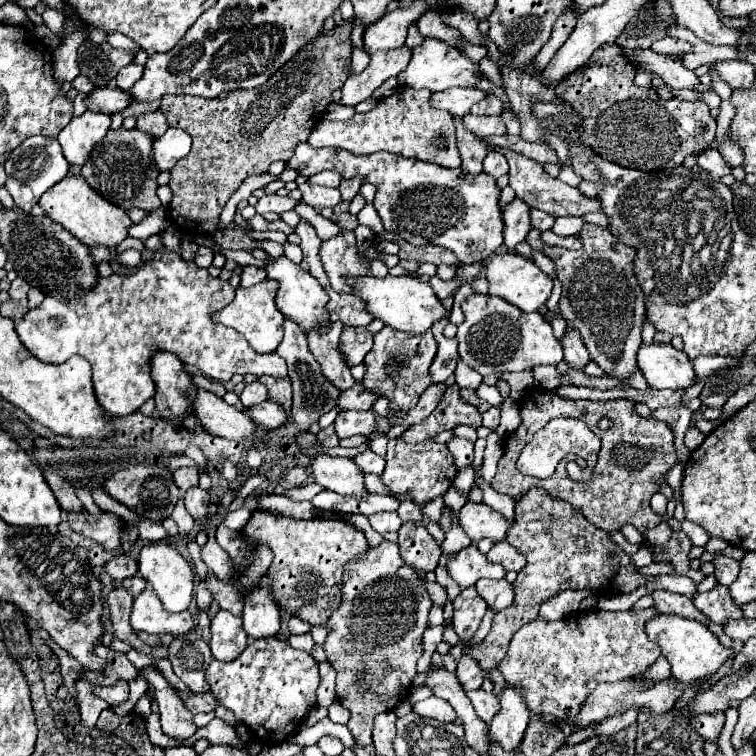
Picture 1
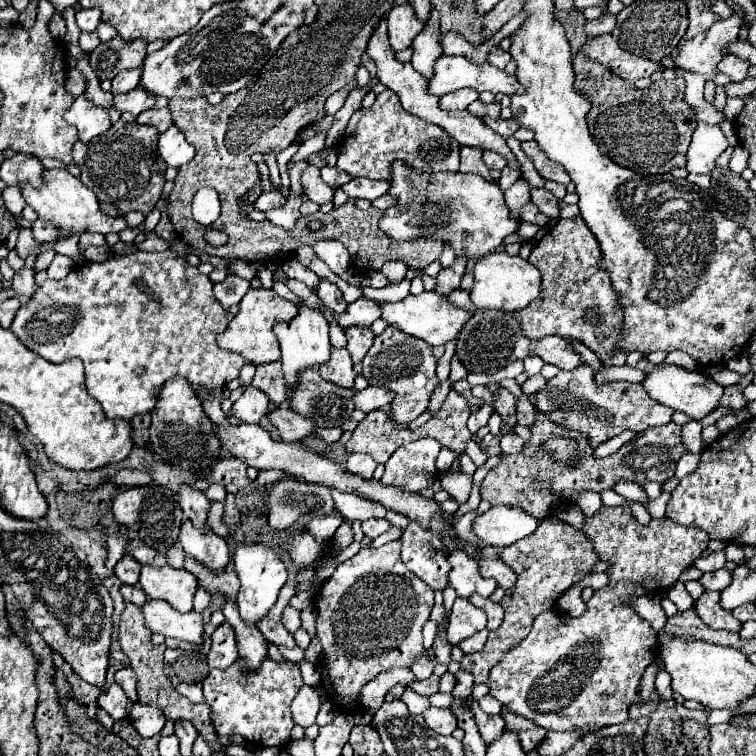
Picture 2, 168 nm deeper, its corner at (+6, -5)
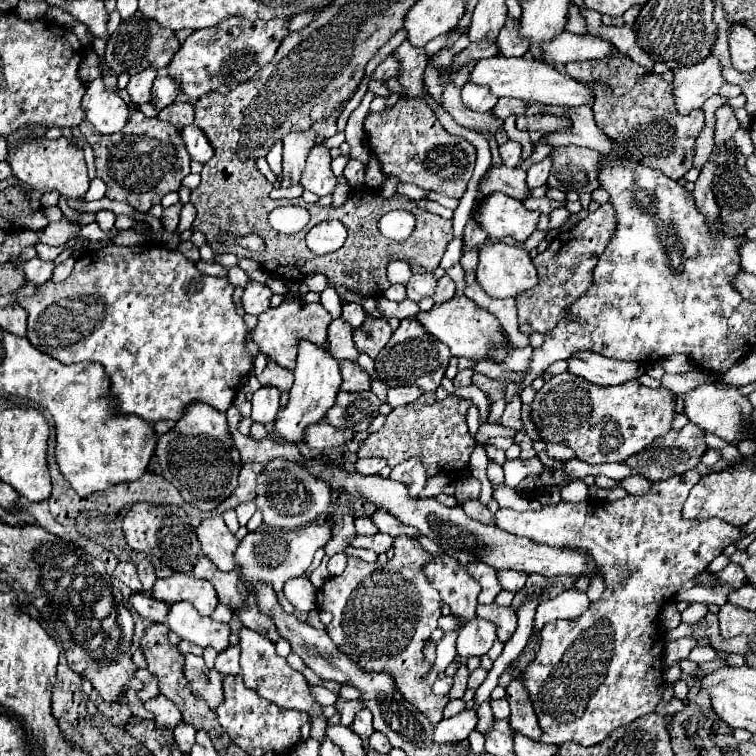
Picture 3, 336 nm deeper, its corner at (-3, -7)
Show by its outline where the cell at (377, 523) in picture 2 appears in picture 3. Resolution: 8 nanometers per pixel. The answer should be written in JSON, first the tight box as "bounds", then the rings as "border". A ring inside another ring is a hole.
{"bounds":[353,533,393,553],"border":[[[375,533],[371,537],[357,537],[353,543],[353,547],[363,547],[363,549],[371,549],[375,553],[385,553],[391,545],[393,545],[393,537],[385,535],[385,533]]]}

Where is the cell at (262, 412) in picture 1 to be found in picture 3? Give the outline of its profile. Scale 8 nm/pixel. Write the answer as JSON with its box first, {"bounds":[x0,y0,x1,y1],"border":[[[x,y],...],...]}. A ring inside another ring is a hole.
{"bounds":[305,421,353,449],"border":[[[325,421],[313,423],[305,429],[305,445],[311,449],[327,449],[327,447],[337,447],[343,445],[345,441],[349,441],[353,437],[353,431],[345,431],[339,427],[331,427]]]}

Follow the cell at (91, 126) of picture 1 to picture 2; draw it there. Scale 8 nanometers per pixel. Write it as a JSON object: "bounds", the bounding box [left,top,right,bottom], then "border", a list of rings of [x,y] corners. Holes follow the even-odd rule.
{"bounds":[64,95,112,141],"border":[[[80,95],[80,97],[74,99],[72,107],[64,113],[64,119],[68,123],[76,125],[80,141],[90,141],[90,139],[98,137],[100,133],[108,131],[110,125],[112,125],[110,115],[108,115],[108,109],[96,107],[84,95]]]}

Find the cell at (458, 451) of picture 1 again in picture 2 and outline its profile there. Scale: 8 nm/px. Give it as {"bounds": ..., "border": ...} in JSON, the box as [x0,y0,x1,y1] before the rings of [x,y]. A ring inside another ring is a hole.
{"bounds":[442,473,472,505],"border":[[[444,473],[442,475],[442,487],[458,501],[458,505],[464,505],[470,497],[472,489],[472,477],[466,473]]]}

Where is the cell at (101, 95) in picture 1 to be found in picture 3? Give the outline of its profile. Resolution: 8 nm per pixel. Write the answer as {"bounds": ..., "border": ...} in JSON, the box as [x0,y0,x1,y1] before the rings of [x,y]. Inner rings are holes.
{"bounds":[151,73,181,111],"border":[[[159,73],[157,79],[155,79],[155,83],[153,83],[151,103],[155,105],[155,109],[161,111],[167,105],[171,105],[179,93],[181,93],[181,89],[177,87],[177,83],[173,83],[173,79],[169,79],[169,75]]]}

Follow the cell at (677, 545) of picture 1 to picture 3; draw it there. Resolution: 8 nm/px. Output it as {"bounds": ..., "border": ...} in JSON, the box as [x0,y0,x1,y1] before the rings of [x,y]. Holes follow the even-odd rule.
{"bounds":[495,471,741,747],"border":[[[687,471],[667,481],[653,483],[647,495],[627,495],[617,501],[589,501],[589,503],[565,503],[547,505],[543,511],[513,511],[499,509],[495,513],[495,525],[503,531],[529,537],[541,545],[553,547],[583,547],[589,551],[605,577],[607,589],[603,597],[573,621],[551,621],[541,631],[541,647],[525,667],[521,683],[529,693],[539,725],[543,729],[541,741],[563,745],[565,741],[577,741],[585,747],[601,743],[613,729],[635,721],[641,715],[653,713],[661,701],[665,681],[661,667],[663,645],[655,645],[661,639],[659,611],[667,599],[671,599],[687,581],[701,573],[723,547],[739,541],[741,529],[729,527],[719,519],[707,521],[685,521],[681,507],[687,499],[687,491],[701,479],[699,471]]]}

